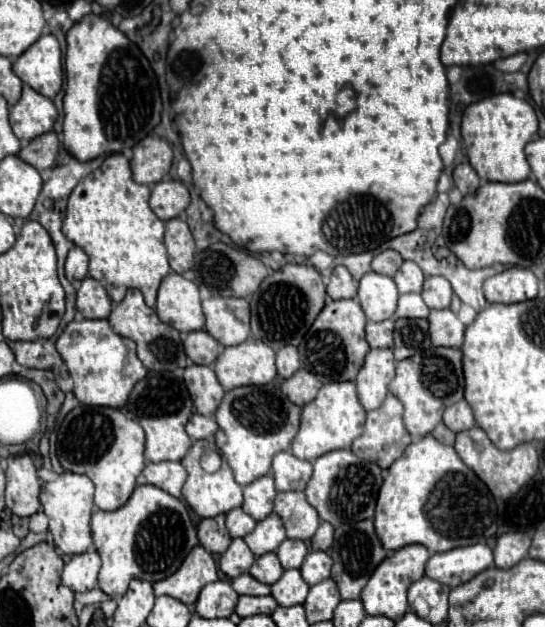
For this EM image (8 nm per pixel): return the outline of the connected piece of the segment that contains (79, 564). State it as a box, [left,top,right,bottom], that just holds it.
[61,547,101,593]

